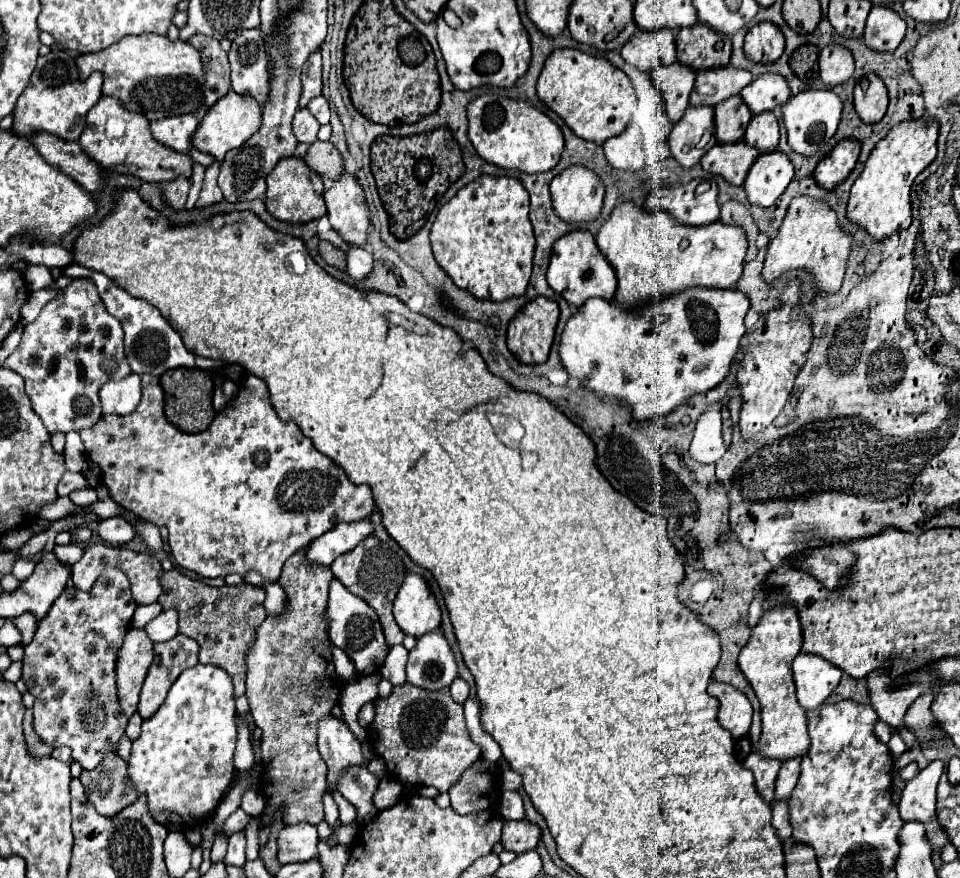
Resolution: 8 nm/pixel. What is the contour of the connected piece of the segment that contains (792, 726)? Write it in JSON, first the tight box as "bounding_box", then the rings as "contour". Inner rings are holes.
{"bounding_box":[738,604,810,758],"contour":[[[790,604],[766,610],[752,630],[748,644],[738,656],[738,666],[750,686],[754,688],[762,706],[762,734],[758,742],[758,752],[762,758],[802,758],[808,752],[810,738],[806,730],[806,710],[796,700],[794,680],[792,680],[792,660],[802,648],[802,630],[798,622],[796,608]]]}

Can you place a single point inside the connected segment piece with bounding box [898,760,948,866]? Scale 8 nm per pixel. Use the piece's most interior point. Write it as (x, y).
(918, 801)

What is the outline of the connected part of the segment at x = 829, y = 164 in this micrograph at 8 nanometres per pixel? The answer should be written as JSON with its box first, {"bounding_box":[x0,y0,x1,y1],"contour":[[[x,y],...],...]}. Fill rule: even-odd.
{"bounding_box":[814,140,860,190],"contour":[[[852,140],[838,142],[838,146],[816,166],[814,170],[816,184],[824,186],[826,190],[834,190],[854,170],[858,154],[860,154],[860,142]]]}

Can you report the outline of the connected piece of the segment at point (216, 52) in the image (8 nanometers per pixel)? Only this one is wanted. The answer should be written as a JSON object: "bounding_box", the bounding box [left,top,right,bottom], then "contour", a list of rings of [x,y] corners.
{"bounding_box":[188,34,230,108],"contour":[[[194,34],[188,40],[196,50],[202,52],[202,62],[206,68],[206,90],[204,90],[204,108],[210,108],[230,90],[230,66],[226,52],[222,50],[216,38]]]}

